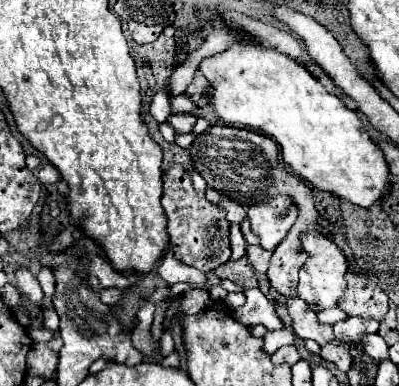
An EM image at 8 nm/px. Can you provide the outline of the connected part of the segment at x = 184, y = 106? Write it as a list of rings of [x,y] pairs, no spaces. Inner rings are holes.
[[[185,92],[173,98],[173,112],[175,114],[179,114],[179,112],[191,112],[193,108],[195,108],[195,104],[191,102],[191,98]]]

